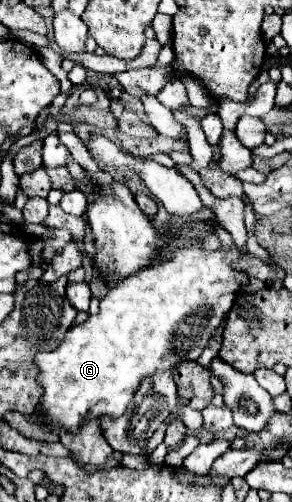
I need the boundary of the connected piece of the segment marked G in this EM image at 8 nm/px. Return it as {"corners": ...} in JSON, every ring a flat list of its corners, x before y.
{"corners":[[192,242,186,248,176,250,168,262,146,268,110,288,100,302,100,312,96,316,90,316,82,326,70,328,64,342,56,350,40,352,34,358,38,366,36,380,44,390,40,400,40,414,44,416,42,424,60,426,76,434,88,420,102,416,118,418,126,412,142,378,152,376,154,372,172,370,180,362,196,360,222,318,228,314,240,286,248,284,248,276,232,268,232,262,242,256,246,256,246,252,240,248,220,248,212,254,204,254,202,242]]}

